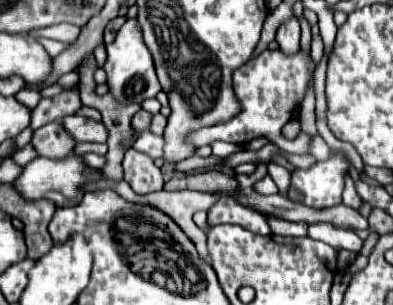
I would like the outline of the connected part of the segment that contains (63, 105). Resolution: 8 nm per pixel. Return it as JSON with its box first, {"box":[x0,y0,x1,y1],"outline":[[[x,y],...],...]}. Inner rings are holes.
{"box":[31,84,81,128],"outline":[[[79,84],[63,90],[55,98],[43,98],[37,108],[31,112],[31,128],[45,126],[47,122],[61,120],[69,114],[75,114],[81,108],[81,98],[79,98]]]}

